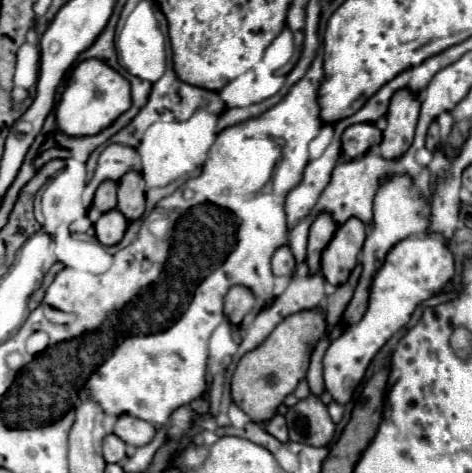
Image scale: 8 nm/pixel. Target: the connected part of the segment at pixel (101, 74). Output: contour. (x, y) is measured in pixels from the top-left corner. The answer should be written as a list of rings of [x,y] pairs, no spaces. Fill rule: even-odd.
[[[89,58],[79,62],[61,94],[55,110],[57,128],[67,132],[67,136],[93,136],[103,128],[111,126],[127,108],[131,108],[131,84],[117,70],[113,70],[105,60]]]

